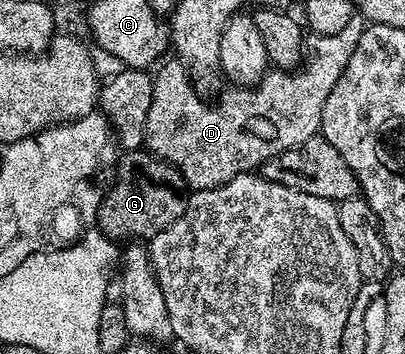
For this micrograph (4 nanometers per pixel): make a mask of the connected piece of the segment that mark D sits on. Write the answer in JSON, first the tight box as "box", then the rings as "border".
{"box":[144,17,366,191],"border":[[[354,17],[350,21],[350,25],[346,25],[346,29],[342,29],[342,33],[337,35],[322,36],[313,34],[307,40],[307,55],[303,60],[302,69],[272,69],[265,74],[264,78],[259,83],[248,85],[232,85],[229,86],[229,91],[225,93],[220,99],[220,107],[207,107],[204,104],[202,96],[196,92],[196,87],[192,84],[193,76],[190,74],[189,68],[185,66],[179,58],[172,57],[169,63],[161,62],[159,64],[160,72],[155,72],[152,81],[152,100],[150,101],[150,113],[146,113],[146,129],[144,130],[144,141],[147,150],[156,155],[160,159],[166,160],[167,163],[173,163],[177,169],[184,175],[185,181],[188,182],[189,188],[192,191],[205,191],[211,187],[221,187],[224,183],[229,183],[234,177],[239,175],[247,175],[255,172],[257,168],[264,164],[268,159],[274,158],[276,155],[281,155],[283,151],[288,151],[291,147],[302,145],[306,141],[310,141],[315,135],[318,134],[320,129],[320,122],[322,121],[322,109],[326,105],[326,97],[330,97],[330,89],[334,89],[334,85],[338,85],[338,81],[342,77],[342,73],[346,69],[346,65],[350,61],[350,57],[354,57],[354,49],[358,45],[358,41],[362,37],[364,28],[366,26],[365,20],[360,17]]]}

